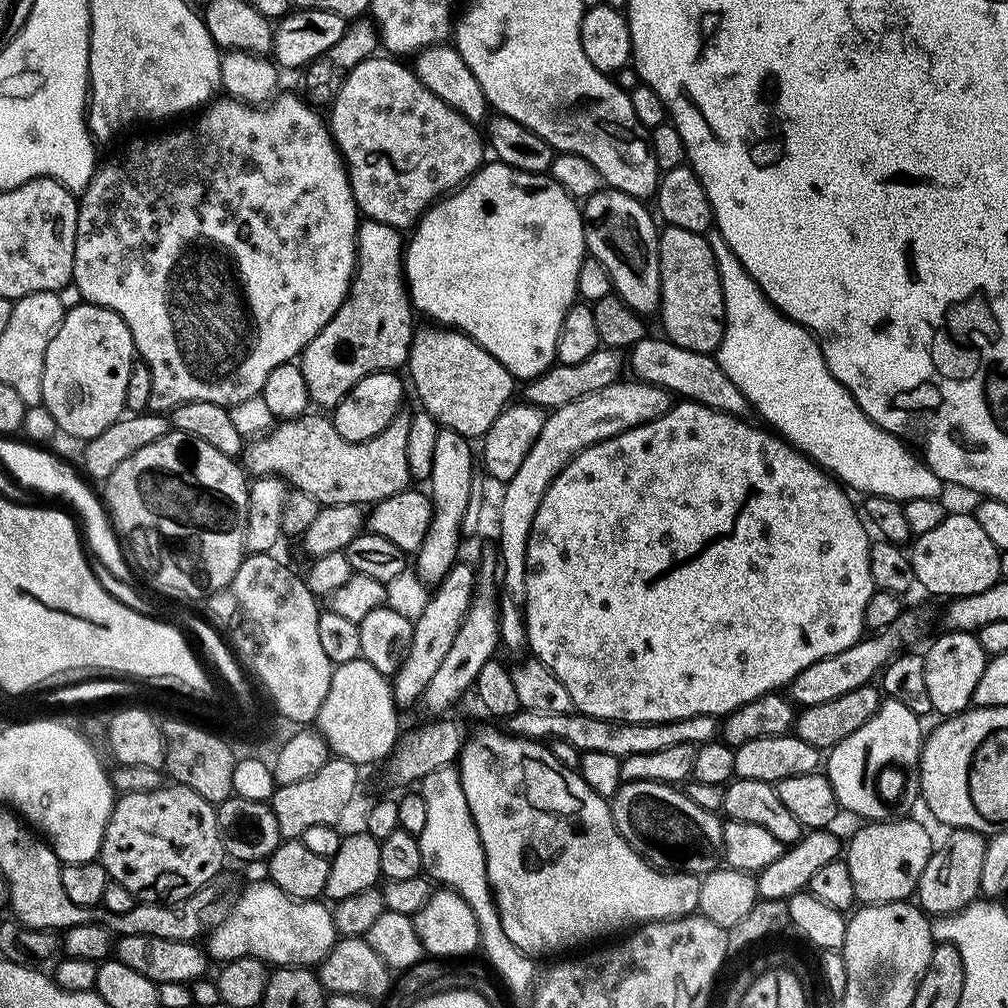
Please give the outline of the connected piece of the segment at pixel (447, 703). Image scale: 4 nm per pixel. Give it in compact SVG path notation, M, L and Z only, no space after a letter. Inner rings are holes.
M477 591L468 616L460 627L458 638L454 638L454 646L450 646L450 654L446 654L446 662L442 662L442 670L434 674L434 682L426 690L422 701L423 707L428 707L433 712L433 717L440 718L448 712L464 695L471 693L476 687L478 674L482 674L482 666L486 666L491 660L497 659L501 651L500 639L500 601L497 593Z

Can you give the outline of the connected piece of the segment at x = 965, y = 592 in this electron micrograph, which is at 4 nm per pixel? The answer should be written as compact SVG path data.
M949 514L942 526L937 526L930 534L915 537L910 548L917 585L932 596L947 598L986 594L986 590L1001 583L1000 554L972 514Z

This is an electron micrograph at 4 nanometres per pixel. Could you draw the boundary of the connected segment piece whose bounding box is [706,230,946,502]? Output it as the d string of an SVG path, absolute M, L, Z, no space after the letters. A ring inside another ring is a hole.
M713 230L707 233L706 239L712 253L716 255L718 274L722 278L722 294L726 302L724 341L720 343L718 359L730 382L734 382L738 390L742 390L755 411L756 408L760 411L761 418L765 420L763 423L773 424L768 426L775 429L796 451L804 453L813 464L820 465L853 493L864 492L865 497L881 496L901 502L914 498L941 499L946 491L944 481L939 480L928 469L927 463L899 436L891 436L870 418L866 418L858 402L834 378L820 349L820 341L802 325L789 320L768 301L764 291L754 282L754 278L750 278L742 262L738 262L730 246L726 246L720 232Z

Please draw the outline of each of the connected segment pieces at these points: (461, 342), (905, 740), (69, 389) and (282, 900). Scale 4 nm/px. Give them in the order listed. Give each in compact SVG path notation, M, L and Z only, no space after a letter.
M436 330L440 332L415 333L412 342L412 354L406 365L412 371L412 384L420 395L419 407L431 414L447 431L464 436L469 442L479 441L494 426L494 422L504 409L513 403L512 391L518 388L510 369L501 360L494 358L491 352L481 346L477 340L455 330Z
M885 699L878 714L858 734L850 734L846 742L832 749L826 760L826 775L843 811L845 808L861 816L864 822L879 822L893 815L892 804L907 794L908 784L920 782L920 754L926 739L926 728L924 732L920 724L921 717L910 714L902 702Z
M87 302L77 305L65 311L62 326L46 350L42 394L43 407L54 414L61 433L87 442L110 430L125 415L126 385L138 357L130 326L118 314Z
M263 883L252 884L240 897L237 895L236 905L227 909L228 917L211 929L206 943L209 957L220 960L221 965L238 958L254 958L276 968L315 969L322 965L338 941L332 908L324 902L291 900L278 886Z

